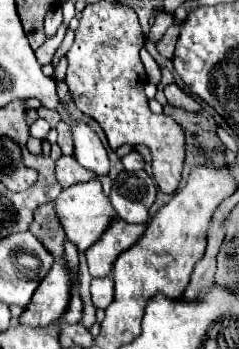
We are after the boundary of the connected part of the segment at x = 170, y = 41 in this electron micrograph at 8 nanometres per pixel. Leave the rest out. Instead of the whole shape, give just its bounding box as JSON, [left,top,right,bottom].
[155,22,181,59]

